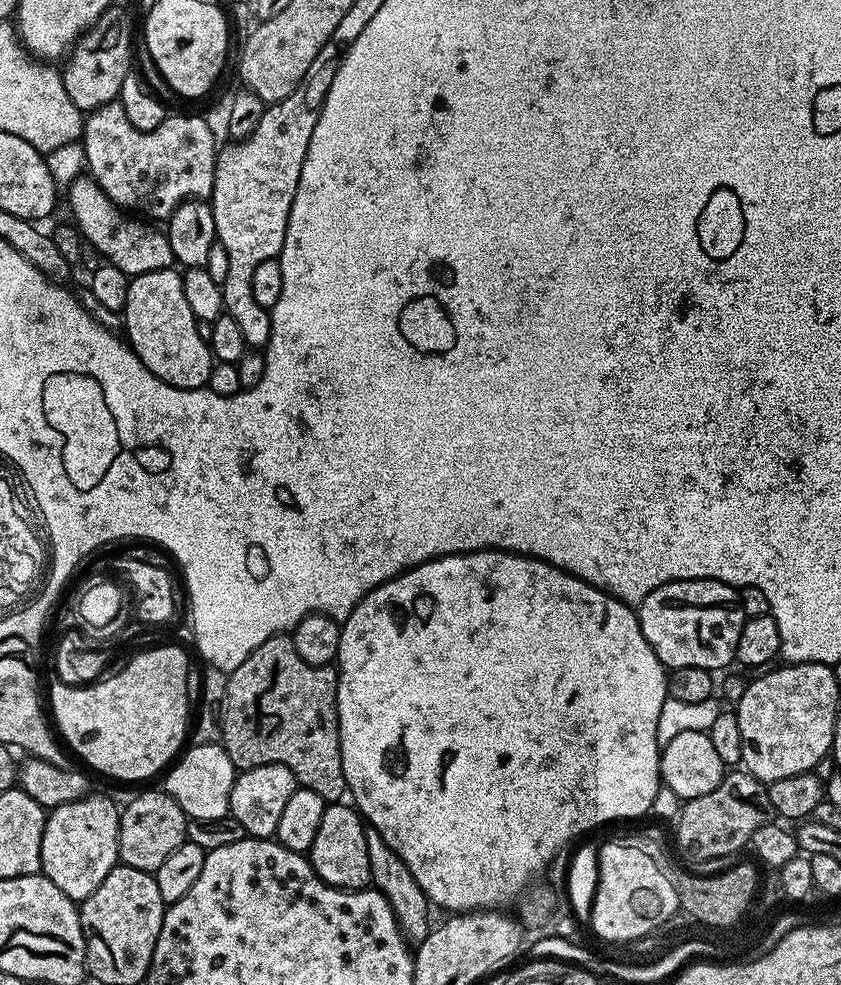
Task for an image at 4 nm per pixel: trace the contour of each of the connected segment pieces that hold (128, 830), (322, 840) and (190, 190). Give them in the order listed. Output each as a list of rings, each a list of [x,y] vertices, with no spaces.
[[[163,790],[138,793],[125,808],[119,809],[119,814],[120,829],[118,830],[118,850],[116,854],[119,863],[130,866],[134,870],[155,873],[156,868],[162,866],[162,862],[166,862],[166,858],[170,858],[170,854],[174,854],[174,850],[178,850],[178,846],[186,843],[189,819],[185,816],[182,806],[178,806],[178,802],[174,802],[174,798]]]
[[[332,802],[325,807],[322,822],[318,822],[318,834],[314,834],[312,847],[306,853],[308,863],[312,865],[319,880],[325,880],[331,888],[345,890],[369,887],[372,875],[370,858],[366,858],[365,827],[365,821],[351,803]]]
[[[113,102],[85,115],[82,145],[85,165],[91,178],[118,208],[129,213],[164,222],[183,200],[208,198],[212,195],[218,143],[216,144],[216,136],[212,133],[211,126],[200,116],[172,114],[162,122],[160,128],[143,132],[133,126],[130,118],[126,118],[126,110],[123,106]]]

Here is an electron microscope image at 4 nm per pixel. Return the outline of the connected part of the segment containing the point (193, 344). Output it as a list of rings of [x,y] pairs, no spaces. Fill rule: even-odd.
[[[171,266],[129,279],[122,328],[128,331],[127,343],[150,374],[178,389],[202,388],[210,378],[214,357],[196,315],[186,302],[186,290],[182,290],[184,277],[175,270]]]

